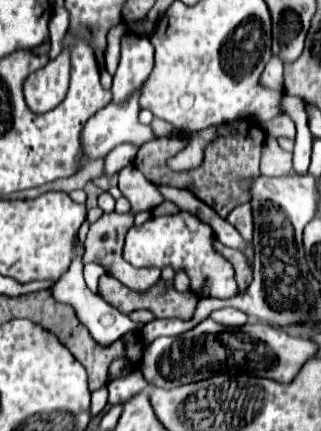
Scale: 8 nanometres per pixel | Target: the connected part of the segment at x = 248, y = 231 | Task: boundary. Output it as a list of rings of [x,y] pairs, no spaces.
[[[249,203],[235,207],[235,209],[229,213],[227,221],[241,233],[241,237],[243,237],[245,241],[251,241],[251,237],[253,237],[253,215],[251,215]]]

